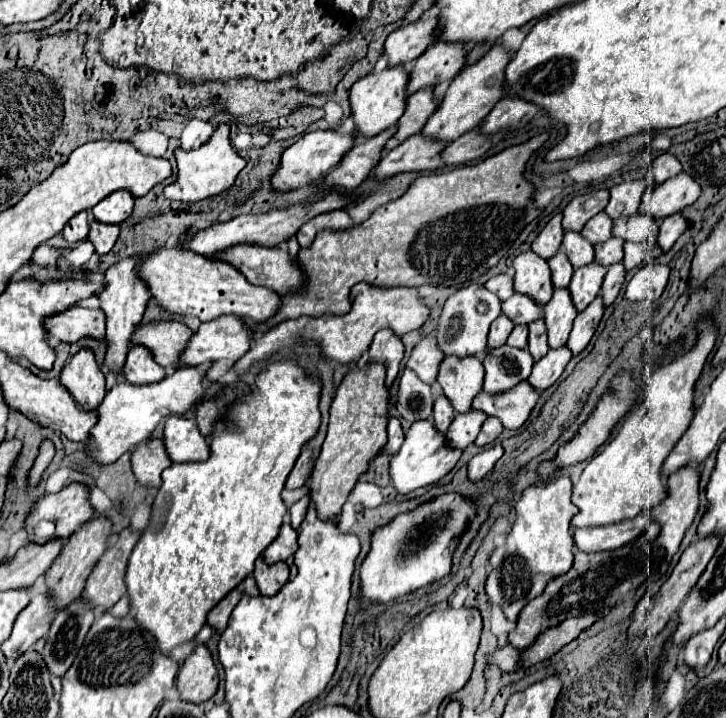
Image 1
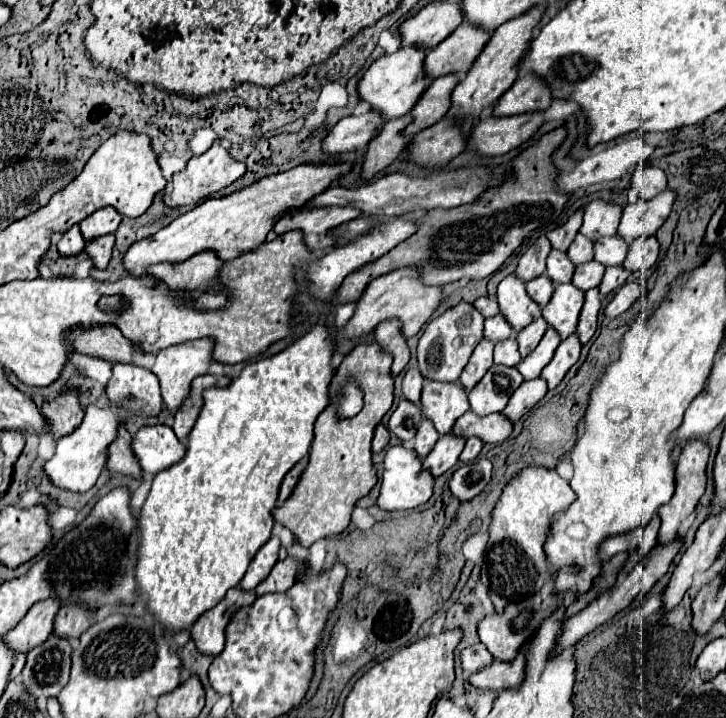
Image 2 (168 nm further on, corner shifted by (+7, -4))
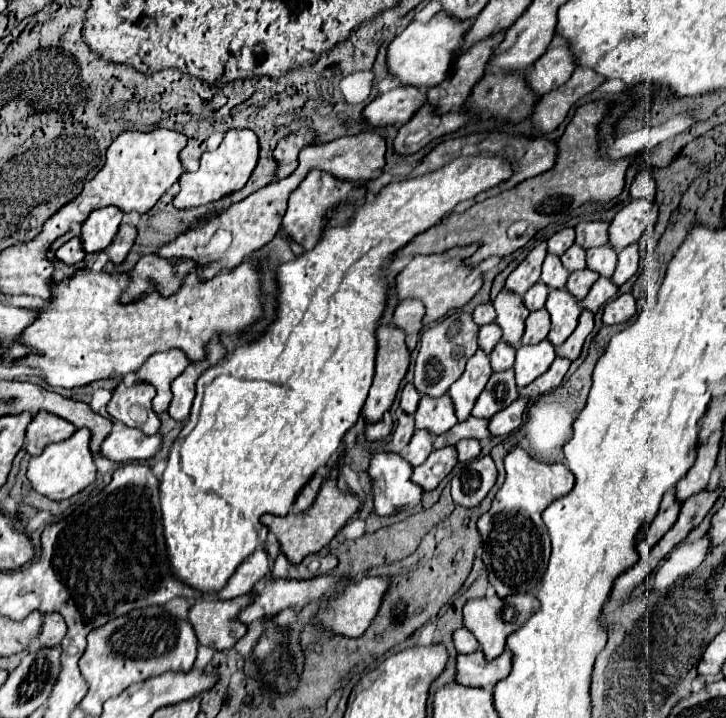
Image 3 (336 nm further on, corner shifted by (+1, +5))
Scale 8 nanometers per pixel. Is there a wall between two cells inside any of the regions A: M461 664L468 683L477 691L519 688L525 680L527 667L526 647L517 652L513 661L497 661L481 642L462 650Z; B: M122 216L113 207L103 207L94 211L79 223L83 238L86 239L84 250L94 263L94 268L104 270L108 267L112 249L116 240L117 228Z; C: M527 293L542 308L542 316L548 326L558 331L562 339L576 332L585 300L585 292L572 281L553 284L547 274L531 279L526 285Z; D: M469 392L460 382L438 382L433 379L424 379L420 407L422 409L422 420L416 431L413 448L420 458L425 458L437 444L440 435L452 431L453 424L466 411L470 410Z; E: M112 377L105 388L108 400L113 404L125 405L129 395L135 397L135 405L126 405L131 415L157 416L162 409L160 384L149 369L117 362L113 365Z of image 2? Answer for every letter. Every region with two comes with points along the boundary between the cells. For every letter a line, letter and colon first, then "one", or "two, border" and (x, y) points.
A: two, border (494, 660), (480, 670), (467, 677)
B: two, border (113, 234), (109, 232), (86, 242)
C: two, border (556, 284), (552, 295), (542, 308)
D: two, border (423, 417), (427, 417), (440, 434)
E: one

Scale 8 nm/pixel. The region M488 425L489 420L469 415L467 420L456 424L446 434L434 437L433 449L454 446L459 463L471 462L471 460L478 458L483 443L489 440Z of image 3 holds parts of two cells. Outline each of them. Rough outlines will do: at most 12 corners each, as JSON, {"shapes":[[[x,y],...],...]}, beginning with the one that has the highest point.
{"shapes":[[[469,415],[446,434],[433,439],[433,449],[466,439],[489,440],[489,420]],[[466,439],[455,444],[461,464],[478,458],[483,442]]]}

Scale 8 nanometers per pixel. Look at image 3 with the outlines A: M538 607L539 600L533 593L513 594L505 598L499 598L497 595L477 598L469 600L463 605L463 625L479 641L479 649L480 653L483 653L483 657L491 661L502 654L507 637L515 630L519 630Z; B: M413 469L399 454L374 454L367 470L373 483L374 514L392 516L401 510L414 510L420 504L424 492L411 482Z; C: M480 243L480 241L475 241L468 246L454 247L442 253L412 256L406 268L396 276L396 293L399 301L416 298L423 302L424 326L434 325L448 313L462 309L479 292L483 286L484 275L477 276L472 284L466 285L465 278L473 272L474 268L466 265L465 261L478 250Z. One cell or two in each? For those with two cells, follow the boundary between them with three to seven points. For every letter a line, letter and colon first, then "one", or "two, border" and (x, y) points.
A: one
B: one
C: one

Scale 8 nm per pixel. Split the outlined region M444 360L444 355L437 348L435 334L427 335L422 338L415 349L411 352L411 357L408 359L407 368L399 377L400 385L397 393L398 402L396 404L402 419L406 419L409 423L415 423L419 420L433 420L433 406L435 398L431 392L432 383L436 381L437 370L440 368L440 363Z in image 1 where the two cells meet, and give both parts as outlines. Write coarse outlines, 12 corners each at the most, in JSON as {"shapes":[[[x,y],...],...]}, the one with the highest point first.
{"shapes":[[[435,334],[422,338],[407,369],[432,385],[444,355]],[[407,368],[396,404],[409,423],[432,421],[435,398],[430,385]]]}

